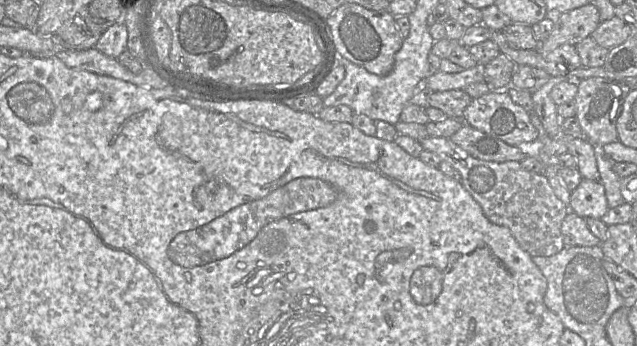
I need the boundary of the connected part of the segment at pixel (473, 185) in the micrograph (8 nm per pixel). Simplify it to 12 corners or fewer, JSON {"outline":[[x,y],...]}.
{"outline":[[417,140],[531,257],[564,247],[567,206],[520,162]]}

